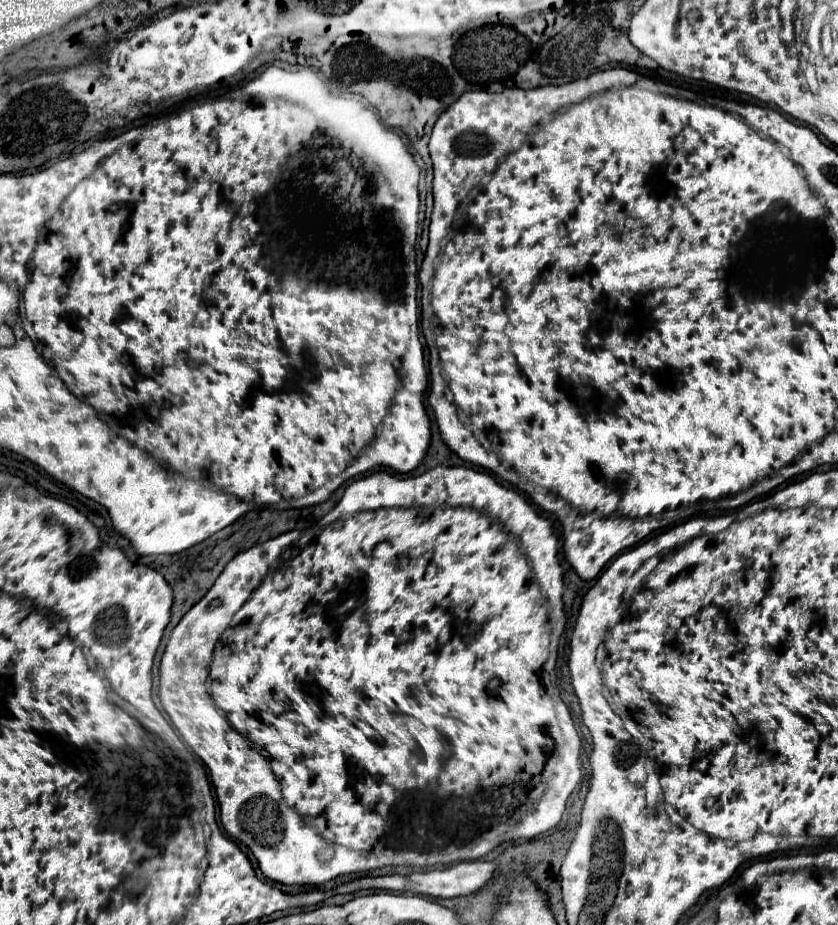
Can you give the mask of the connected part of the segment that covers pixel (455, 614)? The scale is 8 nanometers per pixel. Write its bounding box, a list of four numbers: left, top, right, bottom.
[159,467,584,885]

